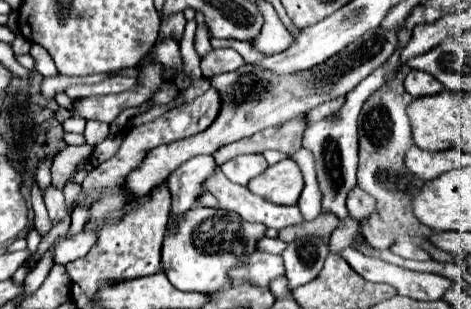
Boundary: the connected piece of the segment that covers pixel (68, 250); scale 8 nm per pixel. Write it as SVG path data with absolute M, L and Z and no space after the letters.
M90 222L84 224L82 232L64 240L60 246L56 246L56 252L54 252L54 262L58 264L66 264L70 260L76 260L76 258L82 258L90 252L90 246L96 244L96 232L98 228L90 228Z

